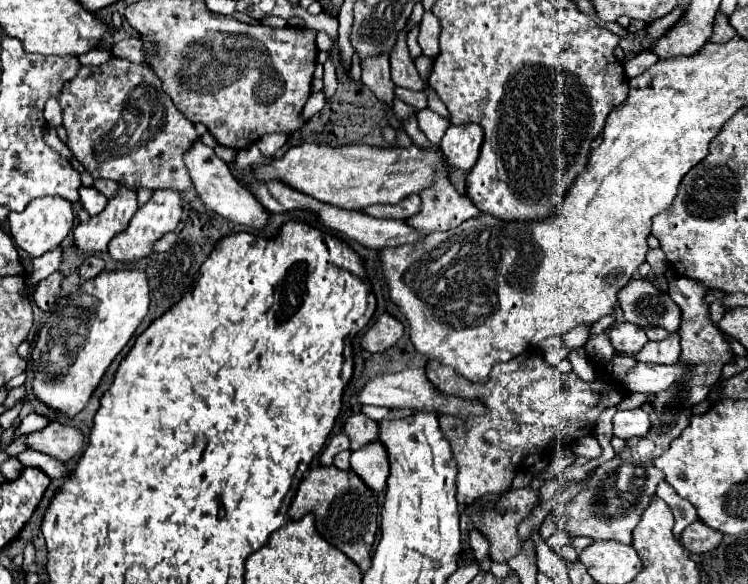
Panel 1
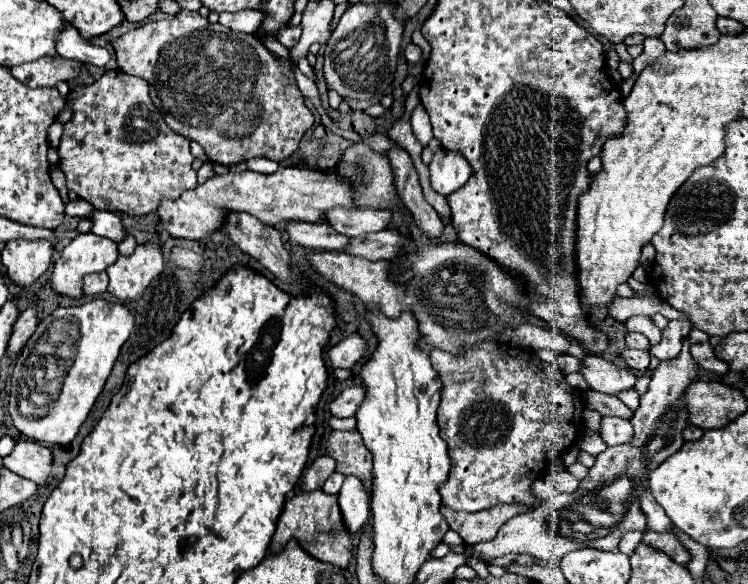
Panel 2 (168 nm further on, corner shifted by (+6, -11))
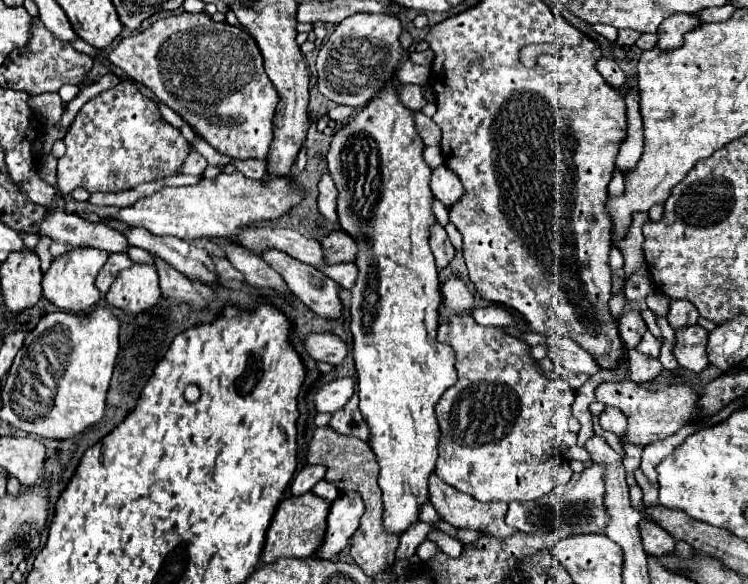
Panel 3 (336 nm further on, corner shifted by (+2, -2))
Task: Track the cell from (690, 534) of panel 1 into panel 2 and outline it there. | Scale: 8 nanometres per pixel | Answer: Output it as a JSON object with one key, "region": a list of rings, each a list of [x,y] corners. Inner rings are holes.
{"region":[[[645,530],[643,542],[661,550],[661,552],[665,552],[667,556],[671,556],[681,566],[685,566],[691,560],[691,552],[681,544],[681,540],[675,532],[659,534],[659,532],[653,532],[653,530]]]}

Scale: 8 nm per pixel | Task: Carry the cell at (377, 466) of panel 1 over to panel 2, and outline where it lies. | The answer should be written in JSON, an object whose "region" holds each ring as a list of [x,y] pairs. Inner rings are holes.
{"region":[[[347,476],[343,480],[339,492],[339,506],[349,532],[355,534],[361,526],[365,526],[371,514],[371,494],[365,492],[365,484],[361,484],[357,476]]]}

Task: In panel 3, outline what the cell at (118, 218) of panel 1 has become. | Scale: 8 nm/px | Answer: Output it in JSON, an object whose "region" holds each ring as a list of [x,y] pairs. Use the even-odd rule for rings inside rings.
{"region":[[[77,247],[61,257],[57,257],[49,271],[43,273],[43,297],[47,301],[51,301],[57,309],[61,311],[69,311],[69,313],[89,313],[91,307],[95,307],[101,301],[101,293],[95,287],[95,277],[101,269],[101,265],[105,265],[109,253],[101,251],[101,249],[91,249],[91,247]]]}

